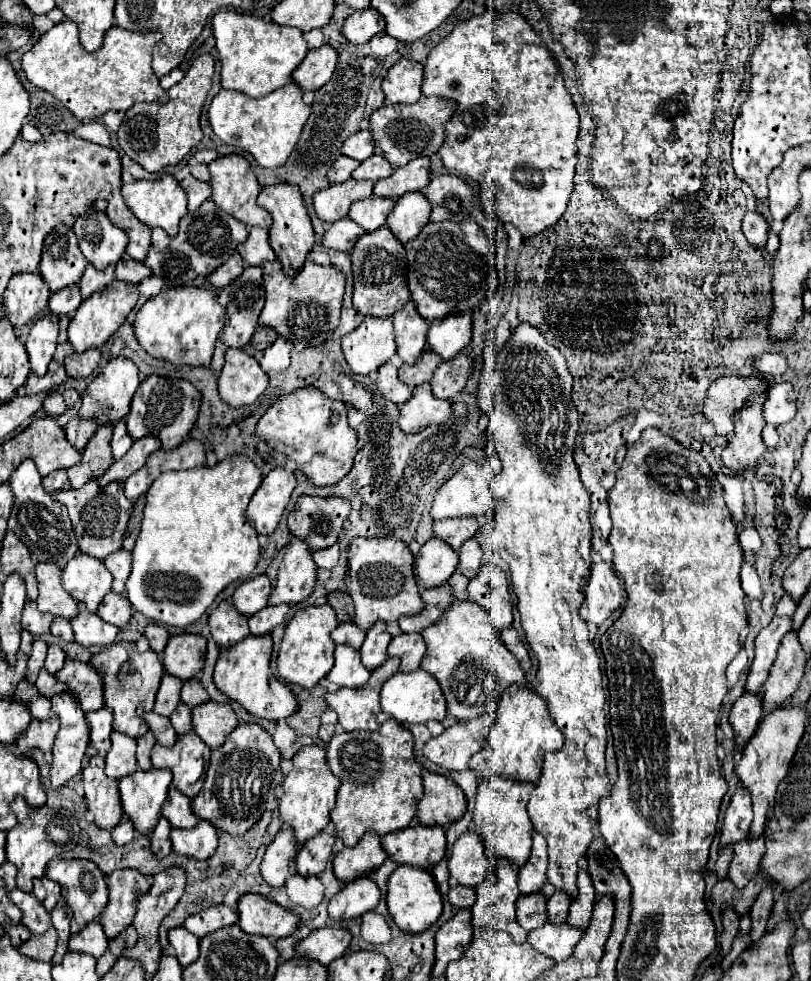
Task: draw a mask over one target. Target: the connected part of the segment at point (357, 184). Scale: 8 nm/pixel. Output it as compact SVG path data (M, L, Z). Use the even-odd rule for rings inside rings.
M348 179L344 183L338 185L330 185L322 191L314 193L314 209L316 215L324 221L324 223L334 223L342 217L348 215L348 209L354 201L370 197L372 195L372 187L374 181L356 181L356 179Z

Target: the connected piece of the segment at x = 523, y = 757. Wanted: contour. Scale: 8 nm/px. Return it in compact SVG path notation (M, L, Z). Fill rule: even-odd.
M510 685L498 701L496 707L496 721L490 727L490 735L486 745L482 745L482 749L470 759L470 769L480 771L482 775L494 777L494 773L498 775L506 775L512 779L522 779L522 781L536 781L540 777L540 769L542 769L542 757L546 751L556 751L560 749L564 743L564 735L560 733L560 729L556 727L554 719L550 717L550 709L546 699L536 693L534 687L528 685Z

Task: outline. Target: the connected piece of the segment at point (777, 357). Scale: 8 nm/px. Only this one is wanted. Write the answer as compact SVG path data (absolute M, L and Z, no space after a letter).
M776 351L776 353L762 353L758 357L754 357L752 367L762 375L762 377L772 377L772 375L784 375L784 371L788 369L788 359L784 353Z

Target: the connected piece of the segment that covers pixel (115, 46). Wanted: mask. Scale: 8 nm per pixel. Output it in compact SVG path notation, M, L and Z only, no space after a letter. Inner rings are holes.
M64 19L42 33L36 45L24 53L22 69L32 85L58 97L80 121L88 121L110 109L128 111L138 101L168 101L168 91L160 87L160 79L152 69L152 49L160 39L162 33L136 33L122 27L110 27L104 33L102 47L88 53L80 47L78 27Z

